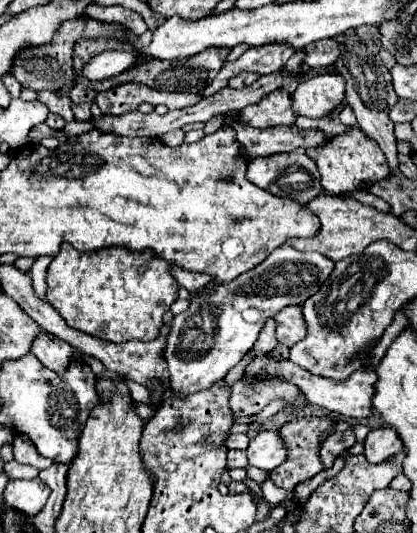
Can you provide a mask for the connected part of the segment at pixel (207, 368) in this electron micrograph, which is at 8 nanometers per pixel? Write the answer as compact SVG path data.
M283 245L273 251L263 263L259 263L259 267L241 273L229 283L217 283L217 287L209 295L191 295L189 309L173 317L171 321L171 335L165 351L165 359L171 373L171 393L175 397L189 397L191 393L211 387L215 381L223 379L227 371L251 351L261 329L265 327L265 321L287 305L303 305L305 299L319 291L319 287L331 275L333 267L335 263L321 253L303 253L289 245Z

